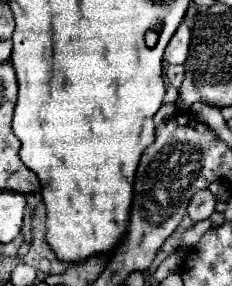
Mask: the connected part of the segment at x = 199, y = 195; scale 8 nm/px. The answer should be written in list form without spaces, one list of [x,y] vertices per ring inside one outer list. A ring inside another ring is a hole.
[[[200,190],[192,196],[190,204],[188,204],[188,216],[190,220],[194,222],[200,222],[200,220],[206,220],[210,218],[210,214],[214,212],[216,208],[216,198],[210,190]]]

